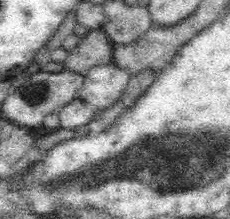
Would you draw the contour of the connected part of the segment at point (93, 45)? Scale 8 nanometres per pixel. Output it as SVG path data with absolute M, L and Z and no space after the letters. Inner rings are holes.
M87 42L78 44L68 52L67 58L63 60L64 68L84 75L93 65L107 64L114 61L113 43Z

